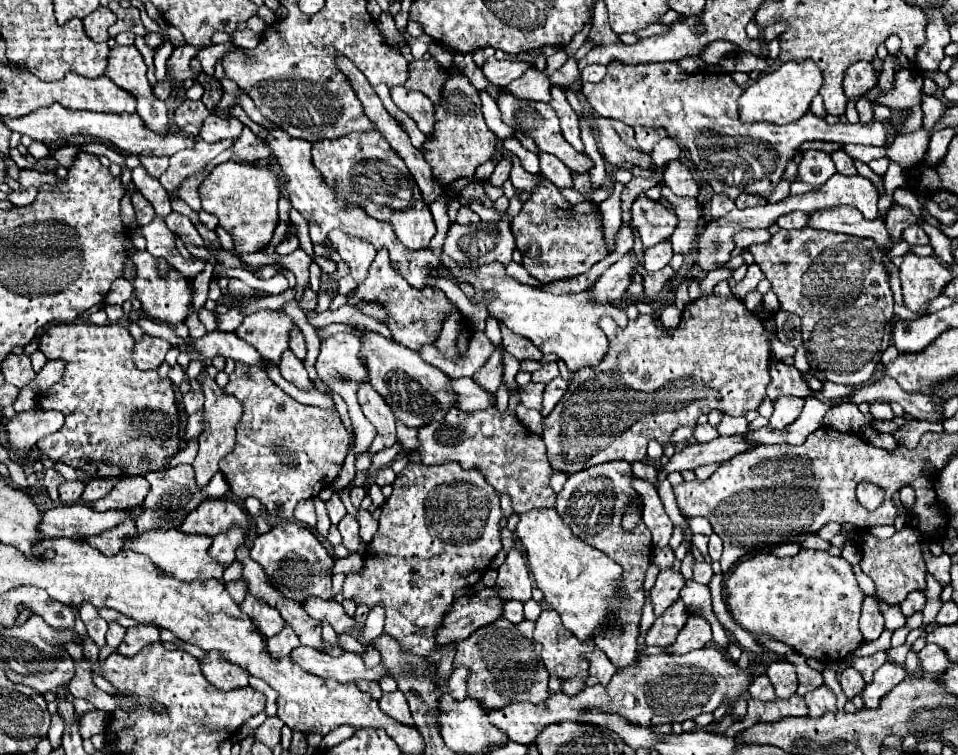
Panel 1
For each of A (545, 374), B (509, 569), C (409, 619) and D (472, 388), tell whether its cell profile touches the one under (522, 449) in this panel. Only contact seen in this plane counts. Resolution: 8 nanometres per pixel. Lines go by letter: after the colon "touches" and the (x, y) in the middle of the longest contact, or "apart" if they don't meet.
A: apart
B: apart
C: touches (461, 467)
D: touches (476, 409)

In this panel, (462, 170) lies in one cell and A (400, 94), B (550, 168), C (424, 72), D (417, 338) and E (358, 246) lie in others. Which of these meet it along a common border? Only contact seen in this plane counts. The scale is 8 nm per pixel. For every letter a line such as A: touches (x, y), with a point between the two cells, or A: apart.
A: touches (434, 123)
B: apart
C: touches (442, 90)
D: apart
E: apart

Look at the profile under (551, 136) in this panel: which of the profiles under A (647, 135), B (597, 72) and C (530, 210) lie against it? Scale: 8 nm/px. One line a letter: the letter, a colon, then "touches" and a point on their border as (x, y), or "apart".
A: apart
B: apart
C: apart

